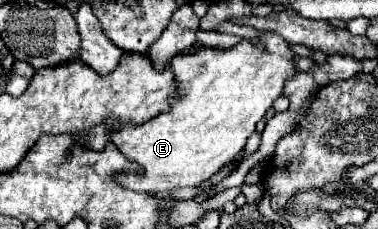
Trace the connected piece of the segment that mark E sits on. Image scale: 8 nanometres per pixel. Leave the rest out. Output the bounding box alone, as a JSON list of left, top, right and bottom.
[106,32,298,194]

